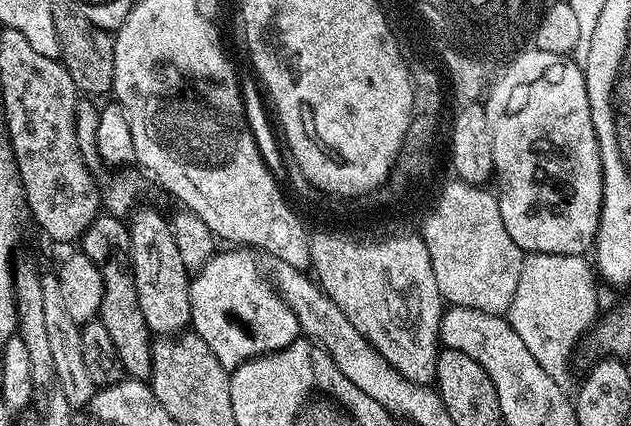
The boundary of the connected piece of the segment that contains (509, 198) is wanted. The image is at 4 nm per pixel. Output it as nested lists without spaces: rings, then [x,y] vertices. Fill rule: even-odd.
[[[548,52],[548,54],[524,54],[517,56],[514,61],[515,66],[511,66],[511,71],[507,73],[507,78],[502,78],[499,82],[499,87],[493,88],[493,97],[491,97],[491,127],[493,128],[493,164],[495,172],[493,175],[494,181],[499,181],[499,190],[497,189],[497,197],[499,199],[501,218],[505,222],[505,228],[508,229],[509,236],[513,241],[520,246],[524,252],[533,254],[581,254],[586,255],[588,251],[594,247],[595,237],[599,231],[599,217],[601,216],[601,204],[603,203],[603,168],[601,166],[601,152],[597,142],[597,132],[593,128],[593,112],[589,112],[589,92],[585,84],[585,76],[583,75],[582,65],[577,64],[572,67],[571,62],[563,62],[559,59],[558,54]]]

